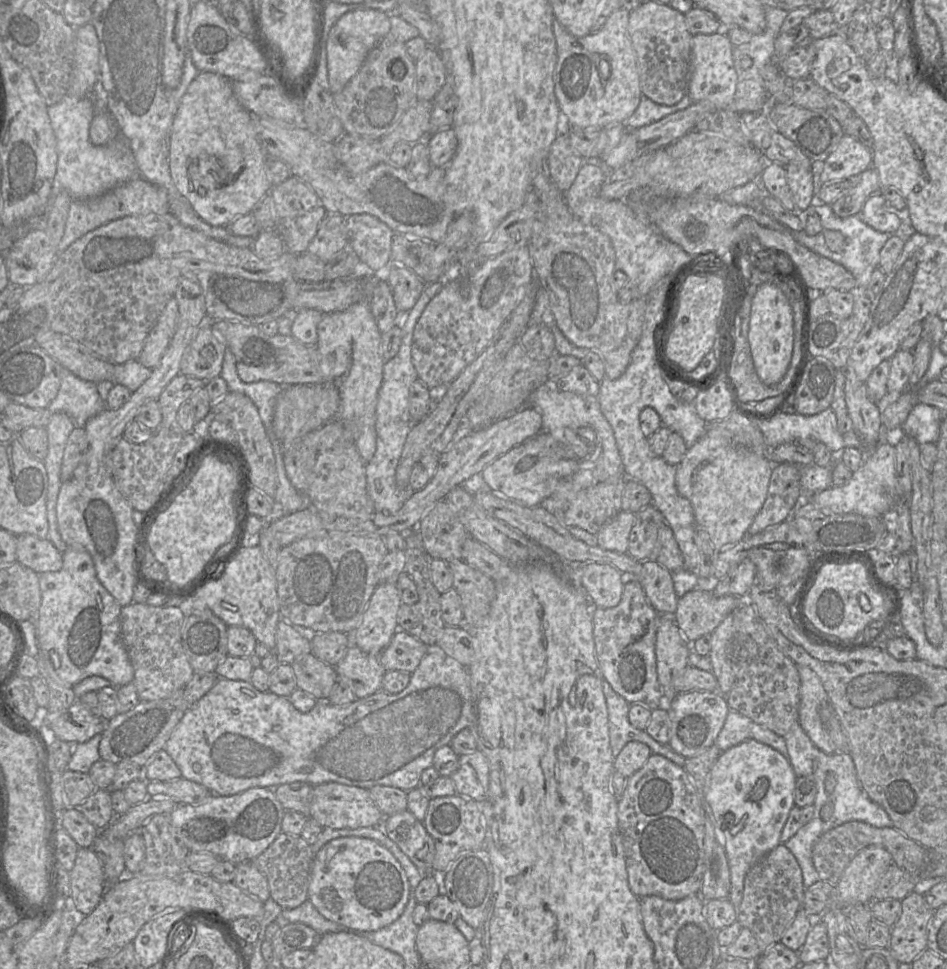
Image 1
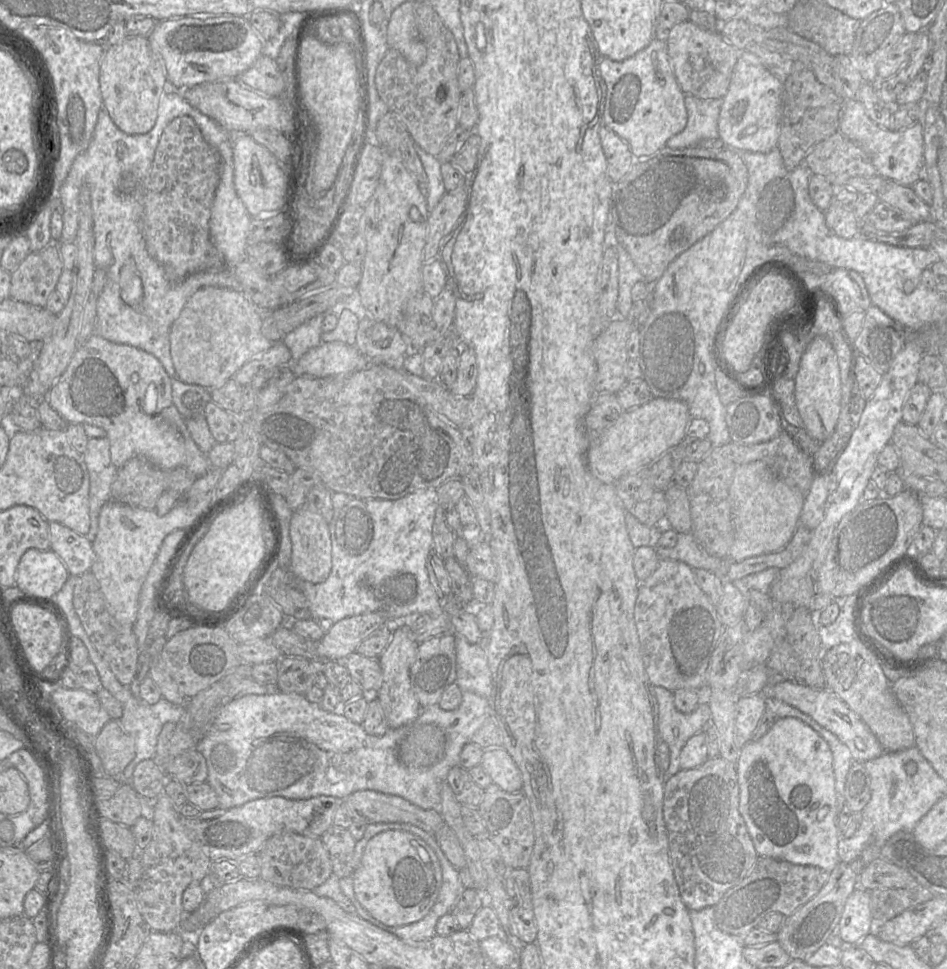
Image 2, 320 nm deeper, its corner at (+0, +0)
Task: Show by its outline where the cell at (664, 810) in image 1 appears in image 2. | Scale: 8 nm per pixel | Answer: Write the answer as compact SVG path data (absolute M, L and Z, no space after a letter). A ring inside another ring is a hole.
M720 757L709 758L697 768L681 769L665 782L663 818L669 842L670 862L680 897L689 911L714 907L728 889L750 873L760 857L739 810L739 793L735 765Z

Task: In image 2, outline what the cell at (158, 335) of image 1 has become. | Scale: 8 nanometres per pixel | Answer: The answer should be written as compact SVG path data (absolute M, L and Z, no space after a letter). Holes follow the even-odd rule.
M205 286L198 289L185 303L169 332L170 354L175 376L187 384L215 389L247 362L266 352L272 346L262 332L264 313L241 290Z

